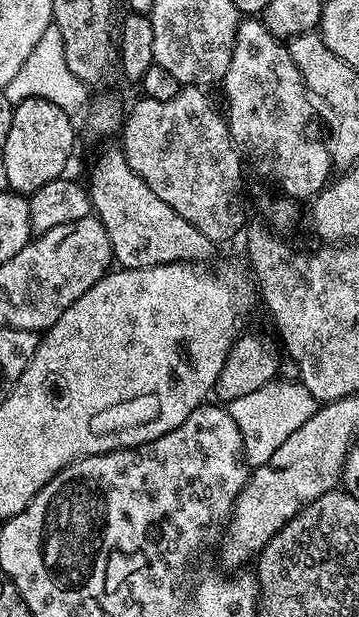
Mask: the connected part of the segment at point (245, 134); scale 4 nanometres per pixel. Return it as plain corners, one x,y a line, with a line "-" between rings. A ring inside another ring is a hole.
248,16
239,23
234,40
230,66
222,81
224,98
228,101
226,121
232,143
240,151
241,159
248,162
264,178
277,182
283,193
293,200
311,199
329,185
328,172
333,171
332,156
329,147
320,138
316,138
316,122
312,119
313,99
308,92
308,85
298,72
298,64
290,60
287,45
274,37
264,22
256,16

